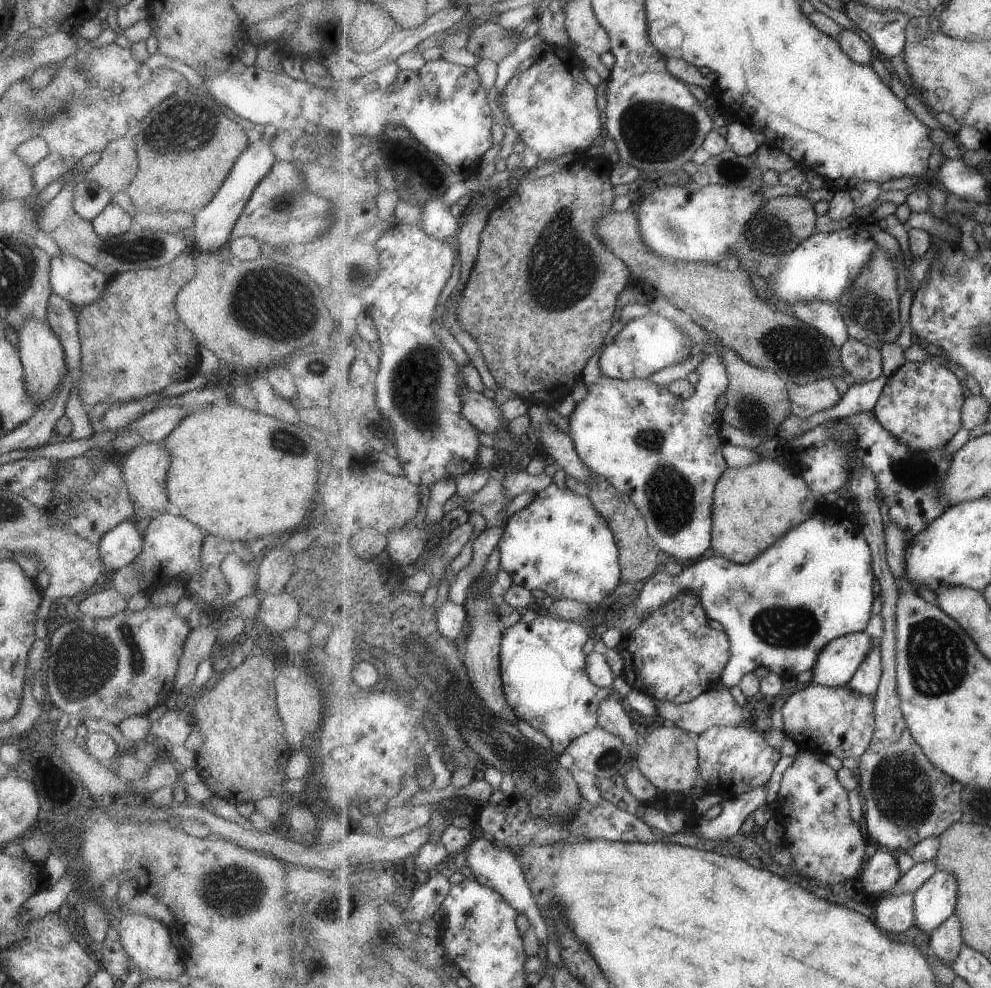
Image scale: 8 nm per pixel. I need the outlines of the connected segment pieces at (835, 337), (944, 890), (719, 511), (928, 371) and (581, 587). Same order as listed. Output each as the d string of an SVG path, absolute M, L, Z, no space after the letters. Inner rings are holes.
M811 300L811 302L799 302L788 306L793 314L803 322L817 328L835 344L835 348L841 348L849 340L850 332L846 319L840 311L840 304L835 302L821 302L821 300Z
M938 870L915 893L915 925L927 934L956 914L959 880L953 872Z
M764 459L745 468L728 468L717 483L714 496L712 548L718 556L739 564L749 564L781 540L789 530L809 520L820 507L820 496L802 476L789 468L785 470L782 460Z
M929 355L923 362L907 361L887 382L877 406L874 408L876 417L889 432L895 433L903 444L917 452L929 452L945 448L951 438L964 428L962 408L966 404L965 388L961 380L942 363L946 361L941 356Z
M556 485L538 493L527 507L508 518L497 545L500 567L511 574L514 584L530 591L543 590L554 599L571 599L596 607L621 583L620 550L609 523L589 497L561 490Z

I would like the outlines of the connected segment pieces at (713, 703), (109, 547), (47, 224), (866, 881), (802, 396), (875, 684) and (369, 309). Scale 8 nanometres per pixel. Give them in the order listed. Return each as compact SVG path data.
M712 688L710 691L704 692L701 696L695 698L691 702L685 702L681 704L675 704L673 700L657 700L652 698L656 714L665 720L670 720L675 726L683 728L683 730L696 736L709 730L713 726L741 726L747 720L751 720L755 714L751 710L745 710L743 706L737 704L737 700L733 698L733 694L729 692L729 689L717 690Z
M123 522L117 524L101 536L97 544L99 560L108 571L115 571L139 554L141 550L141 527L138 522Z
M65 183L39 212L37 212L37 229L45 232L60 250L60 254L81 260L85 264L99 270L101 274L111 280L114 275L137 269L154 269L171 262L179 253L192 250L190 235L185 237L163 232L161 230L141 229L127 231L107 240L99 238L93 232L92 224L81 218L72 207L73 188L75 183Z
M881 848L868 859L867 868L861 873L861 882L866 892L879 894L893 888L901 876L897 855Z
M821 379L794 387L789 386L792 411L799 418L809 418L841 402L845 391L846 387L833 379Z
M875 638L875 650L871 652L865 662L859 666L859 670L850 680L849 688L865 694L865 696L876 696L883 676L882 652L878 649L882 639Z
M397 223L382 234L382 237L375 243L375 246L377 246L380 252L381 266L379 266L379 272L377 272L377 278L373 280L373 284L361 292L361 300L363 300L363 304L366 307L364 324L368 333L376 337L381 350L380 363L376 366L375 371L375 386L377 386L377 402L375 402L375 406L391 420L391 424L395 428L395 448L397 449L397 458L402 465L404 475L411 482L417 484L417 486L433 490L435 484L443 484L443 482L449 482L449 480L458 482L471 469L479 467L479 448L482 447L481 442L479 442L479 430L471 424L470 420L467 420L463 416L463 388L467 388L467 385L459 373L460 366L457 365L453 356L451 356L451 352L449 352L447 346L435 334L435 310L437 310L439 296L441 296L445 284L453 276L453 264L455 264L455 256L457 256L457 245L437 240L434 236L429 236L420 226Z

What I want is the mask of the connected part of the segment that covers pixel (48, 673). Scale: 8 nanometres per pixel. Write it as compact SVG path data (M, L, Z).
M149 602L143 610L125 610L109 618L73 618L73 622L67 622L48 634L43 682L51 704L62 714L76 715L81 722L93 718L115 725L128 716L145 715L157 705L165 705L173 690L173 678L189 630L187 619L177 616L174 605L153 608Z

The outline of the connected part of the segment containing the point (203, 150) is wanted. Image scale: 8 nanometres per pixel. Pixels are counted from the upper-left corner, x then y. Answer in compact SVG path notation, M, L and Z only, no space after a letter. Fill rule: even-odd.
M172 94L165 98L165 100L161 100L159 104L156 104L149 112L143 117L143 120L139 121L137 124L137 134L133 136L133 142L135 143L135 150L137 155L138 168L135 176L131 179L129 186L127 186L125 193L129 196L132 204L137 208L145 211L153 211L153 212L173 212L173 211L183 211L190 212L194 208L201 208L204 204L207 204L213 195L216 193L216 189L223 184L225 178L229 174L231 167L235 164L235 160L237 157L247 148L247 137L245 137L245 132L243 132L243 128L233 120L230 120L221 112L221 105L216 102L214 98L211 96L207 96L207 94L181 94L181 96L177 96L177 94Z

